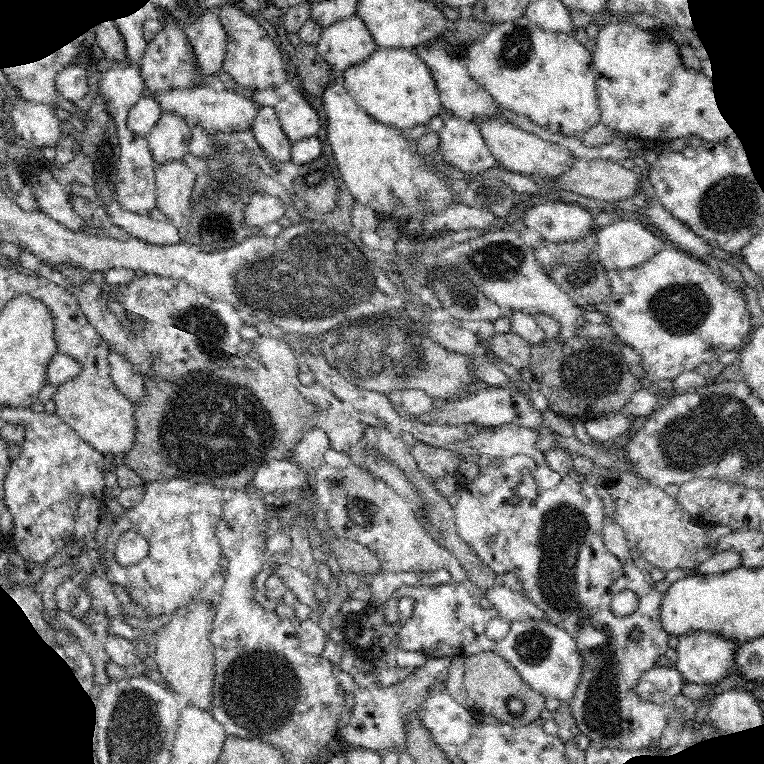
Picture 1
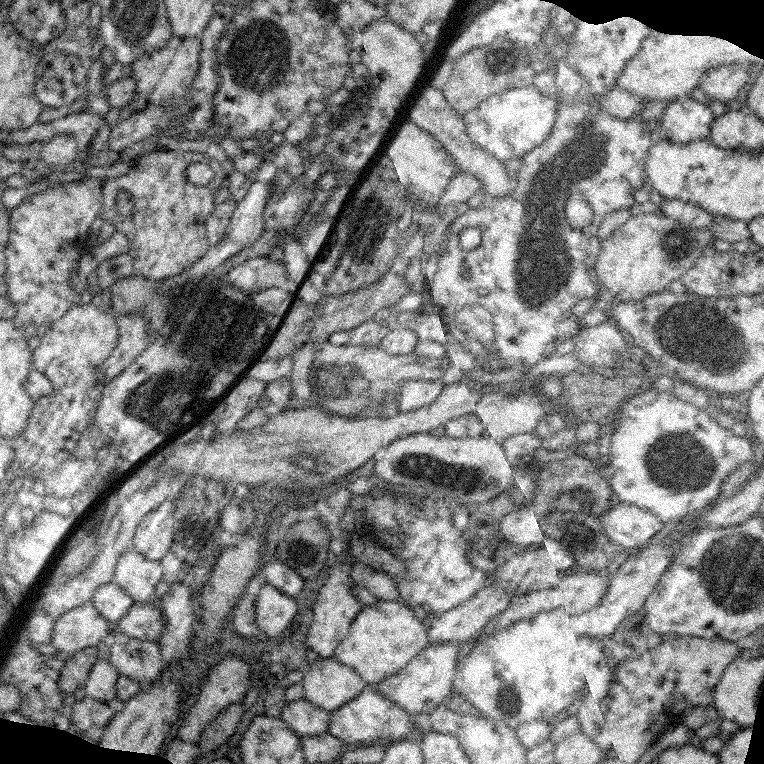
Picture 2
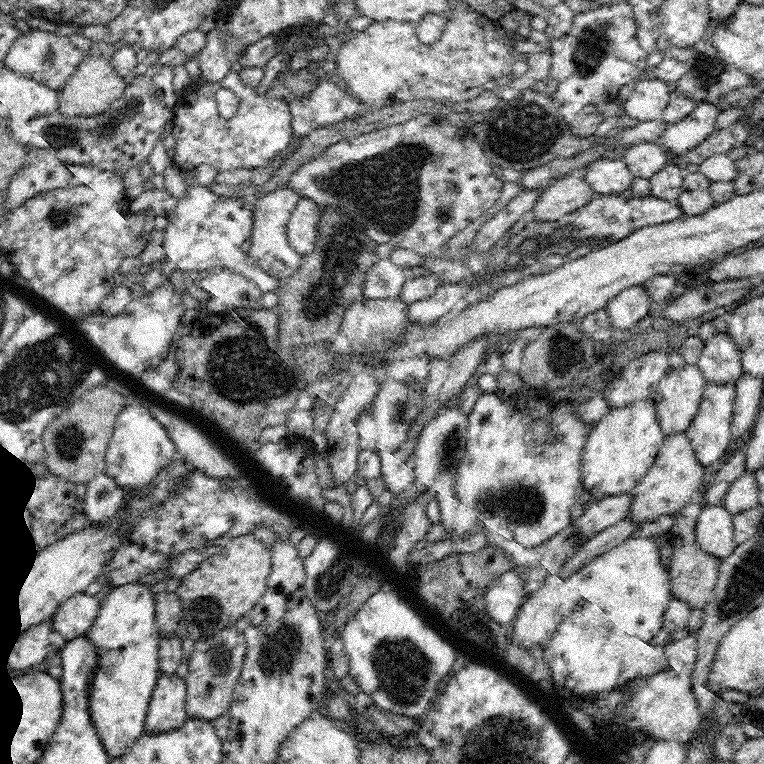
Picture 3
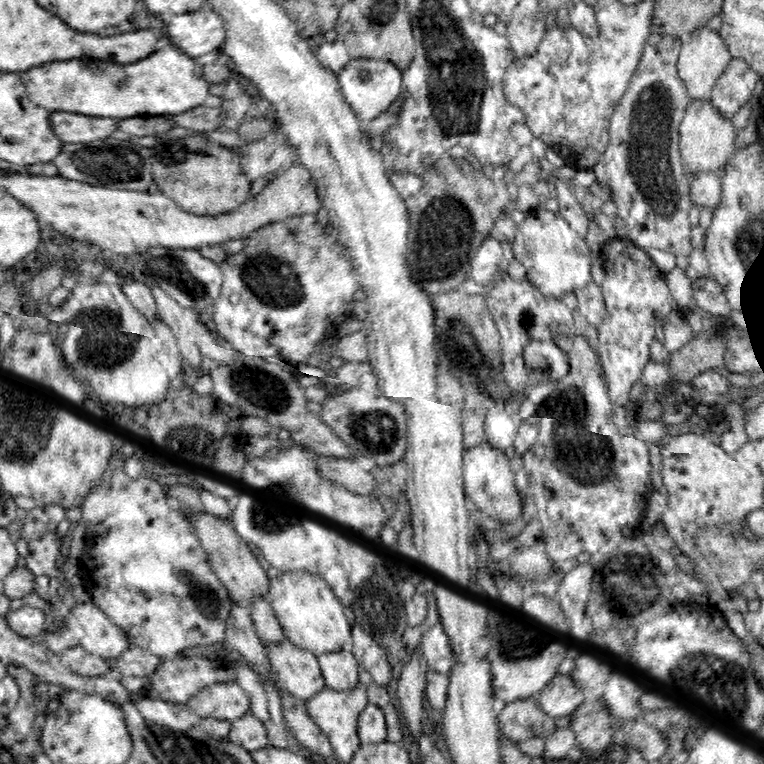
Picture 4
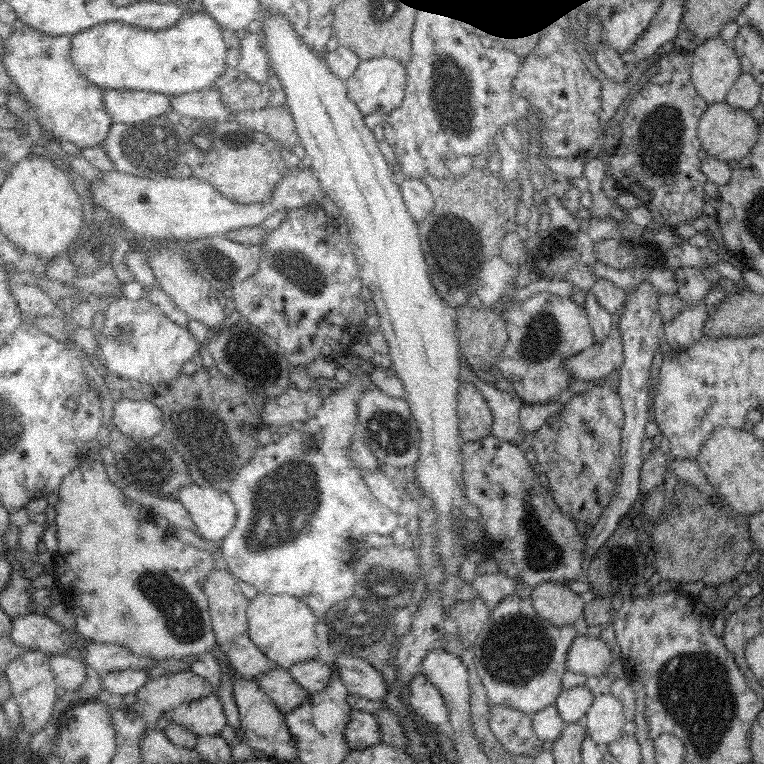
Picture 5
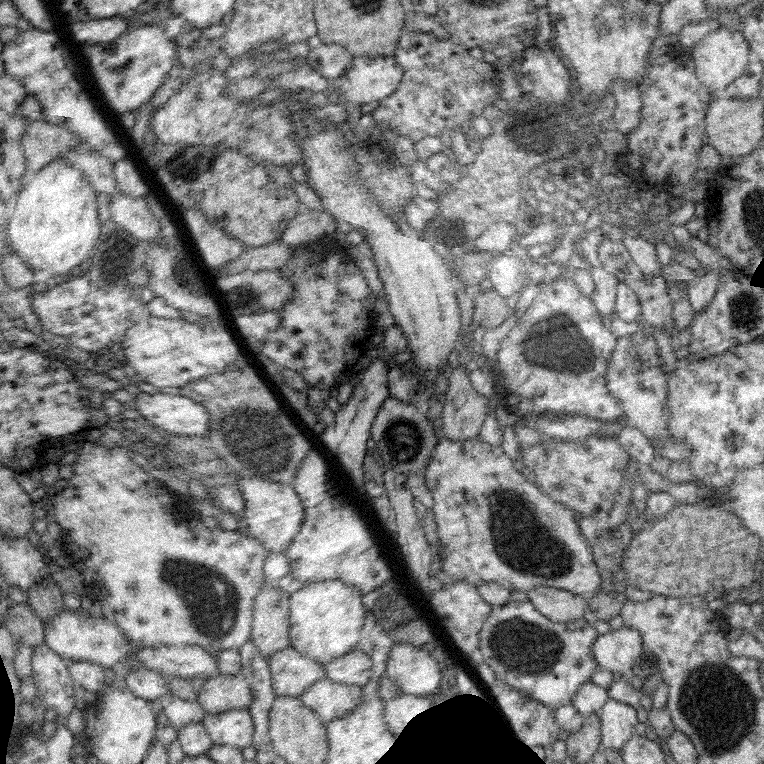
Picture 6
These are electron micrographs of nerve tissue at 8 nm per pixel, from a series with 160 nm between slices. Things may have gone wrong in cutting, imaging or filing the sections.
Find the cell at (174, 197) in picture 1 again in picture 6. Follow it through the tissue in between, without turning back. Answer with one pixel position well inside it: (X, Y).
(555, 604)

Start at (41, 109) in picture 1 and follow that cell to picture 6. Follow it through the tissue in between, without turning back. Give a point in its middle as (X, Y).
(618, 723)

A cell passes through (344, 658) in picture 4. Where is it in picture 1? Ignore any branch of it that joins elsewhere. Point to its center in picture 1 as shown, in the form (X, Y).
(343, 44)

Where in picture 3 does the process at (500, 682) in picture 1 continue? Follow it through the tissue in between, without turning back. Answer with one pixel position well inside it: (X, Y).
(75, 446)

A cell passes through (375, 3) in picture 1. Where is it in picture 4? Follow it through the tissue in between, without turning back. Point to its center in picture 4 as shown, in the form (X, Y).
(337, 715)

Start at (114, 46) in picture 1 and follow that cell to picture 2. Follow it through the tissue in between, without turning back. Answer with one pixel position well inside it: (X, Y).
(74, 672)

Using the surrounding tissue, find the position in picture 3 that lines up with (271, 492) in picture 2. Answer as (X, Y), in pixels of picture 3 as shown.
(513, 313)

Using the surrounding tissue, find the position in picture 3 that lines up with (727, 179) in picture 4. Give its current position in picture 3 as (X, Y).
(106, 44)

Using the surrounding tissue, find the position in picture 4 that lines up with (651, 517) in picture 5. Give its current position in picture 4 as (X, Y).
(661, 526)

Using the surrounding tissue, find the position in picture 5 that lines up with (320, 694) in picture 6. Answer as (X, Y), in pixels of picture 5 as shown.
(291, 692)

